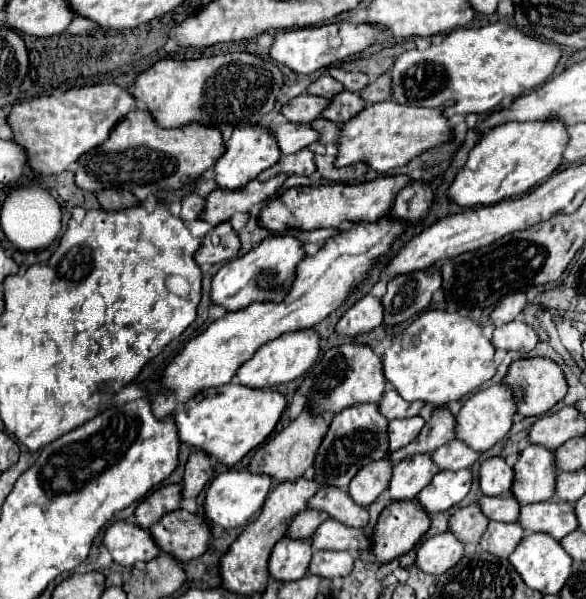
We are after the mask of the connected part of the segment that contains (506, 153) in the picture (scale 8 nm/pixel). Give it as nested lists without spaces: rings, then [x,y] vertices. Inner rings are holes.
[[[503,124],[501,128],[493,128],[473,146],[465,166],[453,178],[447,196],[459,208],[489,206],[523,196],[561,164],[565,140],[563,124]]]

